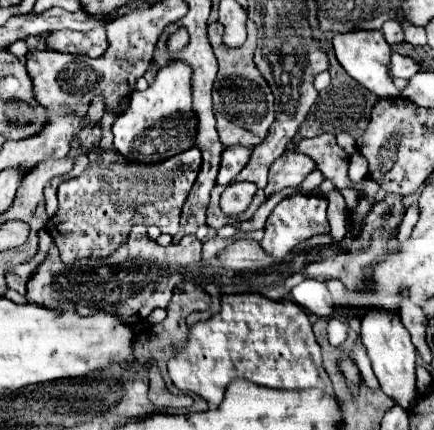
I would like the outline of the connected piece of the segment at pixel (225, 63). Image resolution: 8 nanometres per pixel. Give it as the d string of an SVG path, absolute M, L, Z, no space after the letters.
M249 19L247 21L247 41L241 47L227 47L223 43L223 25L215 21L209 25L209 41L219 61L219 73L217 73L215 87L213 87L213 109L217 117L219 139L223 147L233 147L233 145L255 147L257 143L265 139L267 129L275 119L271 89L253 63L257 27Z

